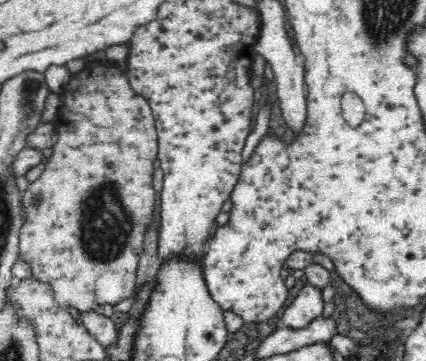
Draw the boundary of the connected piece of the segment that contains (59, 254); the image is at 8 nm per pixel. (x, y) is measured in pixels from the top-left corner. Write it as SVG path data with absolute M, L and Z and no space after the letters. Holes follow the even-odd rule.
M103 66L105 70L105 80L89 80L87 75L89 70L85 68L83 72L75 74L75 80L71 80L65 90L63 90L63 102L59 106L53 125L57 131L57 142L52 146L52 153L47 157L47 163L44 169L33 182L29 182L24 190L22 197L23 222L19 234L19 253L20 259L31 267L33 276L42 282L49 282L53 286L53 296L55 300L67 310L70 307L80 310L81 313L99 308L102 304L115 305L125 298L129 298L136 292L136 275L139 266L139 258L143 253L143 241L145 230L153 220L155 212L155 190L151 179L153 178L153 164L157 160L157 131L155 126L155 117L148 102L130 85L124 67ZM33 199L42 199L41 206L35 206Z

